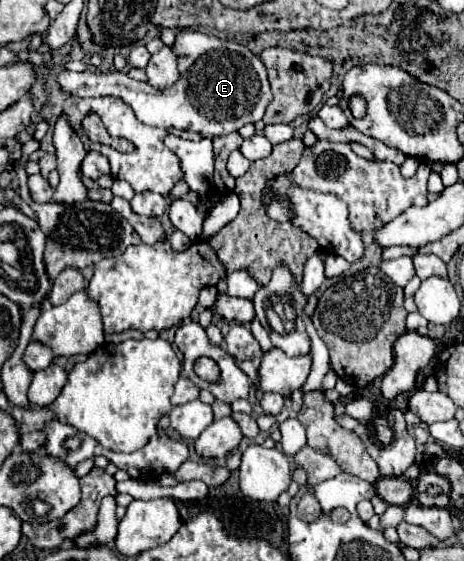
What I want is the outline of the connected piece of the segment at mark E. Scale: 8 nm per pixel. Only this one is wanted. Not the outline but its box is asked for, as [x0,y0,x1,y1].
[57,31,271,139]

